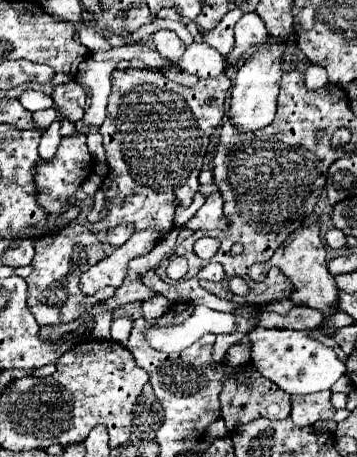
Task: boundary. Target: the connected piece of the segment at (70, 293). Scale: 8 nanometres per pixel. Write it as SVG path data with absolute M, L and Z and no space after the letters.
M67 225L57 233L45 233L39 239L35 239L35 257L31 261L35 269L25 281L29 285L27 303L39 327L71 323L77 317L81 317L85 309L91 309L95 303L101 303L101 299L107 299L107 295L83 295L79 291L81 273L85 273L103 257L103 243L95 233L91 233L83 225Z

